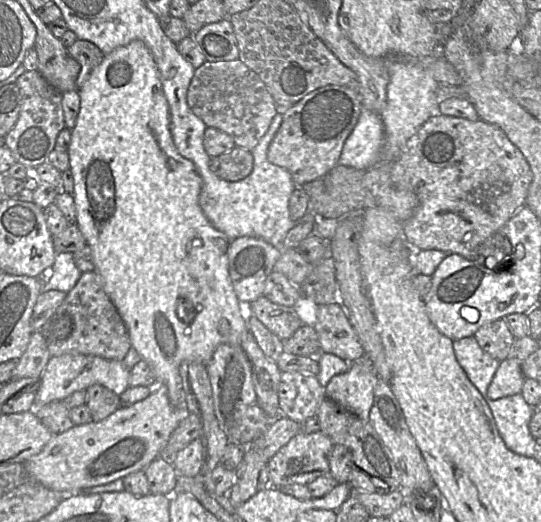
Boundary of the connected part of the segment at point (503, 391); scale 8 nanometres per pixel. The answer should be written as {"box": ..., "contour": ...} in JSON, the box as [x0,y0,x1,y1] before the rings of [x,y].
{"box":[487,358,525,400],"contour":[[[514,358],[500,361],[487,391],[491,399],[495,400],[521,393],[525,380],[521,362]]]}

